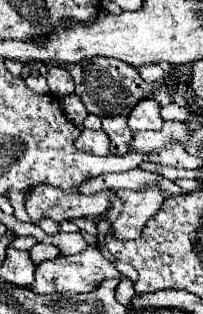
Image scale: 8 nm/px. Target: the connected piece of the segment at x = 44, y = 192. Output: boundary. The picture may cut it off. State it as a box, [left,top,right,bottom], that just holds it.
[26,184,112,222]

